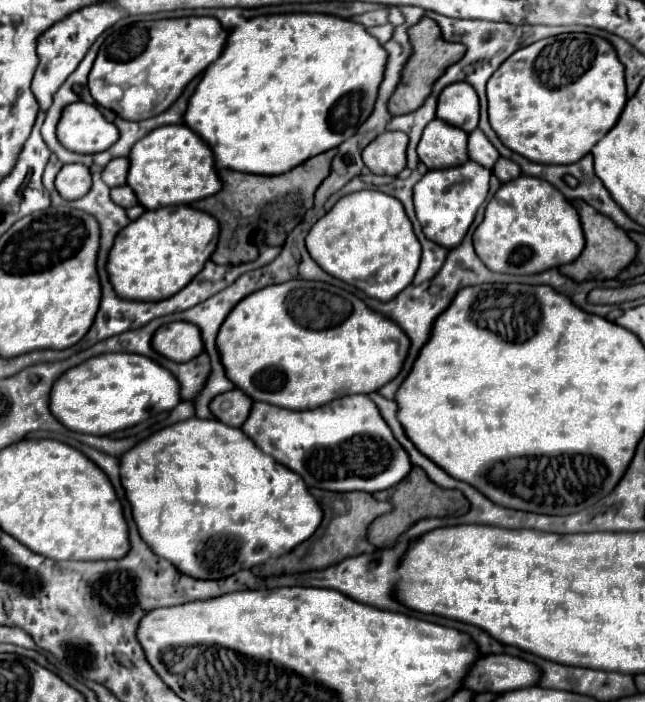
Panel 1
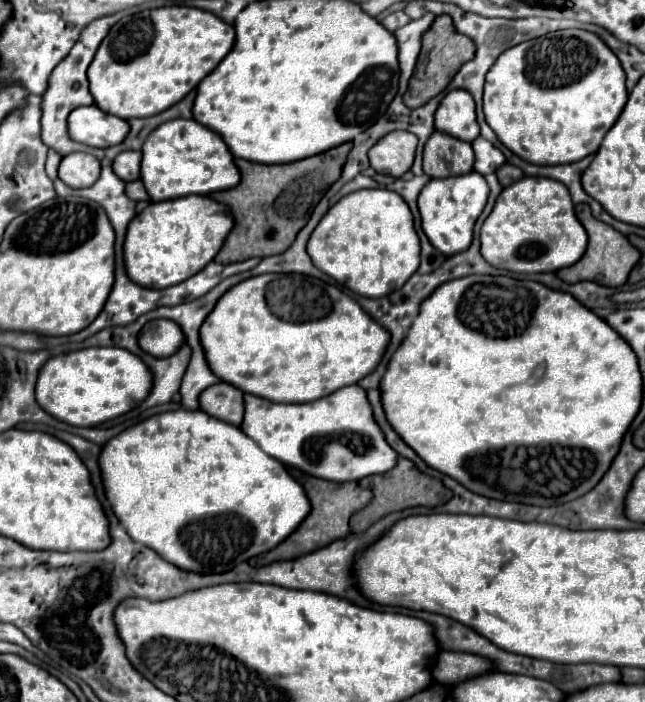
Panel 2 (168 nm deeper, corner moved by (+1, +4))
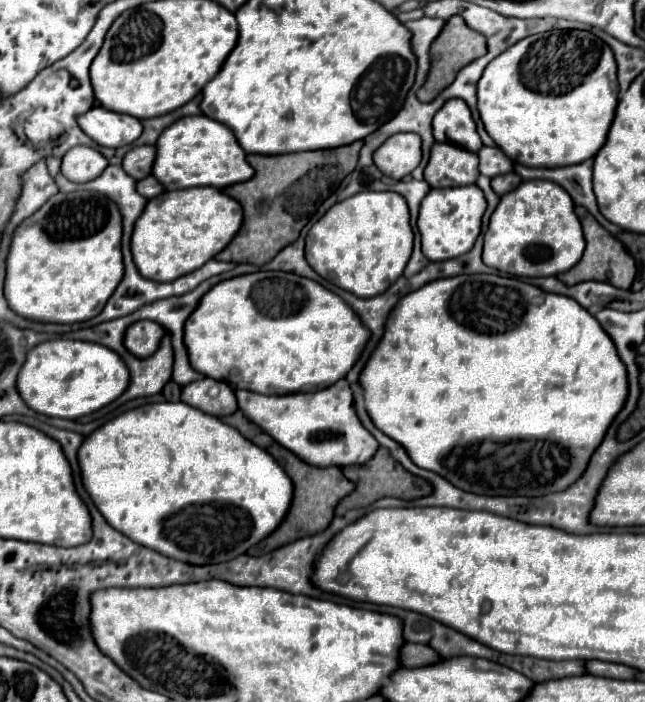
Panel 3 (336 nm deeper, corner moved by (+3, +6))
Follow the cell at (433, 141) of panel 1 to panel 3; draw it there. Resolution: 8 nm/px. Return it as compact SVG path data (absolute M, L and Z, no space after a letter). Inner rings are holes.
M436 142L424 170L424 180L432 188L452 188L474 184L478 178L478 156L450 142Z

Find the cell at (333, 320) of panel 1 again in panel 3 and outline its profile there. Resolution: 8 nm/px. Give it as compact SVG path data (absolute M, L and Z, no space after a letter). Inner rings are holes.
M254 272L254 274L244 274L244 276L236 276L236 278L218 282L214 288L210 288L206 292L206 298L198 304L198 310L194 310L194 314L190 316L190 322L186 322L184 338L186 338L186 346L190 350L190 364L200 374L204 374L208 378L214 378L214 380L222 380L232 390L246 388L246 390L252 390L252 392L258 392L258 394L268 394L268 396L278 394L280 396L280 394L322 390L322 388L328 388L328 386L336 384L340 378L346 378L346 374L352 370L352 366L362 356L364 346L370 340L370 330L366 330L366 326L362 326L362 320L358 318L358 314L354 314L354 310L338 294L326 290L318 282L314 282L310 278L302 278L302 276L292 274L292 272L276 272L276 274L272 274L272 272Z

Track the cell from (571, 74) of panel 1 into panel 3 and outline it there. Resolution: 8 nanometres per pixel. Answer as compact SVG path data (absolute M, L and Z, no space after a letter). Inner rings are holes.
M550 30L516 42L486 66L478 82L478 112L490 138L512 162L536 168L570 166L596 156L606 142L618 106L618 92L616 60L610 46L592 32Z

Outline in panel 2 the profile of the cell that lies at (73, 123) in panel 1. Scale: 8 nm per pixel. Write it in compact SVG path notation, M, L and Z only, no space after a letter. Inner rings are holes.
M80 106L68 118L72 140L94 148L108 148L120 144L130 132L128 122L102 112L98 106Z

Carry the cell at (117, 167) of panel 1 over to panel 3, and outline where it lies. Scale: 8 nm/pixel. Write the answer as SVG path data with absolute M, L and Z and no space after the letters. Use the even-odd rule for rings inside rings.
M136 146L126 152L122 160L122 168L126 174L130 174L134 180L142 180L152 172L156 148L154 146Z

